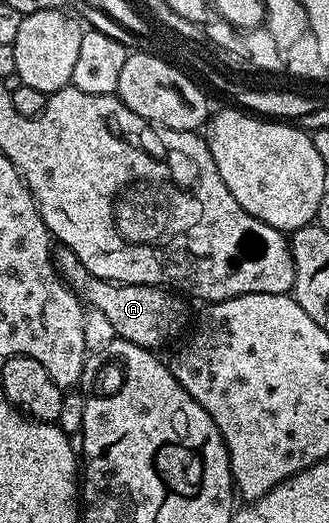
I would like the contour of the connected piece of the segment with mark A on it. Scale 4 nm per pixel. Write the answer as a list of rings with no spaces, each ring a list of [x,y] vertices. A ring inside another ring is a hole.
[[[65,247],[54,249],[54,263],[62,280],[118,332],[115,334],[121,340],[158,351],[161,350],[161,345],[168,344],[178,332],[181,334],[187,328],[187,302],[169,288],[161,285],[121,285],[115,281],[105,281],[89,273],[84,263],[80,263],[80,259],[76,259],[76,255],[72,255],[72,251]]]

